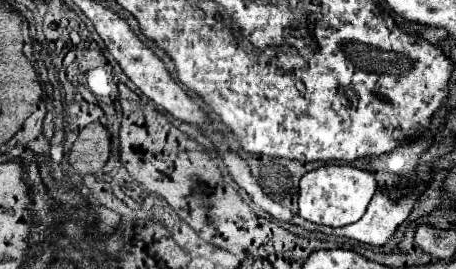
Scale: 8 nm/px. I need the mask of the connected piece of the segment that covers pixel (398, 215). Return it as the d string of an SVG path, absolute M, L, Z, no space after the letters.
M377 190L367 212L363 214L359 222L343 226L339 230L319 226L319 230L325 234L347 236L347 238L353 238L353 240L359 240L363 244L371 244L377 248L385 246L387 242L393 240L397 228L409 218L419 194L420 192L405 194L403 198L399 198L399 202L393 202L383 190Z

